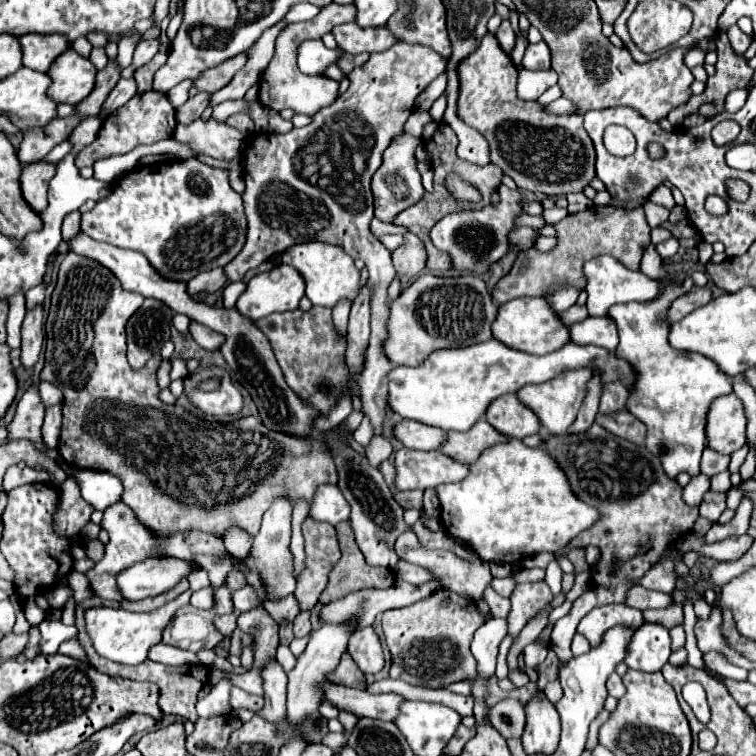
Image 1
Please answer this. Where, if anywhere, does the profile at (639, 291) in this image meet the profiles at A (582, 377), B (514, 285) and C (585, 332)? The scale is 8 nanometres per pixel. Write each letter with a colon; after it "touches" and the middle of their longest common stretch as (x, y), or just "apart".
A: apart
B: touches (603, 255)
C: touches (598, 316)

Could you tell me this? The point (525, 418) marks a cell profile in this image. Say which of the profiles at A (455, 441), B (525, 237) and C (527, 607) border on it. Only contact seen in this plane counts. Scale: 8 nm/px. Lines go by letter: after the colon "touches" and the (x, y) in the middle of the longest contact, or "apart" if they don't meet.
A: touches (495, 427)
B: apart
C: apart

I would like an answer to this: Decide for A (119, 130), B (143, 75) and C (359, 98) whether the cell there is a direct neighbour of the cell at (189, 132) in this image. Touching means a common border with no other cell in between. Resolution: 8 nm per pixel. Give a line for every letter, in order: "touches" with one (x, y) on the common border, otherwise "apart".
A: touches (174, 130)
B: apart
C: touches (241, 145)

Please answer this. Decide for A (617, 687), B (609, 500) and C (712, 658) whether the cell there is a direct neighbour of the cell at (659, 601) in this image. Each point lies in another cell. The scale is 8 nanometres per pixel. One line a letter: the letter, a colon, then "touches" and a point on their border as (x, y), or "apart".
A: apart
B: touches (628, 590)
C: apart

